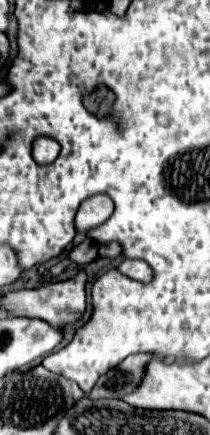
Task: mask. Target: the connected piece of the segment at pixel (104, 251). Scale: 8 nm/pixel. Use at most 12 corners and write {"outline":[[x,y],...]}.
{"outline":[[117,242],[98,246],[102,258],[115,258],[122,253]]}

